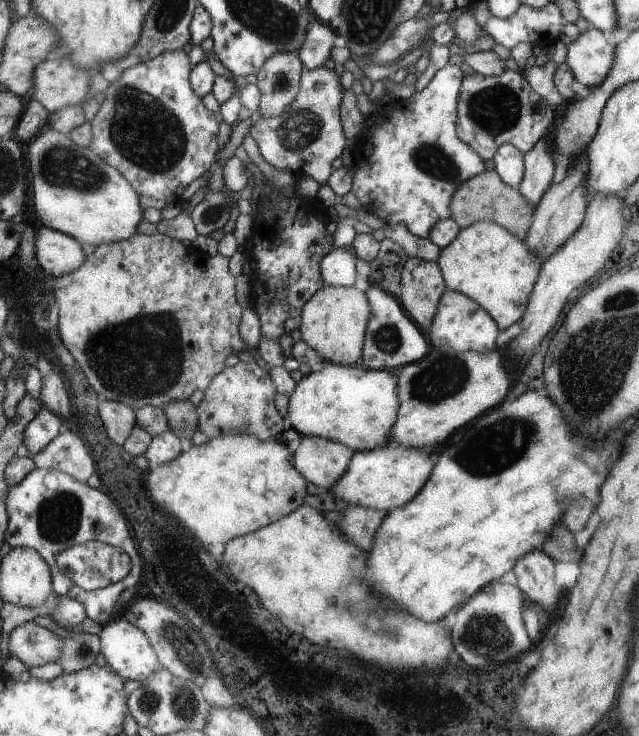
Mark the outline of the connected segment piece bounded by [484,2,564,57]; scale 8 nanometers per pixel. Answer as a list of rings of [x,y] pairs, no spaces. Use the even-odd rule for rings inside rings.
[[[551,2],[537,9],[521,4],[513,17],[501,19],[491,16],[484,30],[496,43],[514,48],[517,44],[532,44],[533,55],[543,53],[544,45],[555,42],[564,25],[563,14],[559,6]]]

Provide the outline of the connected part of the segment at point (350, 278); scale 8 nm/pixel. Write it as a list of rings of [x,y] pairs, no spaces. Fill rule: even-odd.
[[[351,246],[334,248],[322,260],[321,274],[325,286],[352,287],[354,285],[358,256]]]

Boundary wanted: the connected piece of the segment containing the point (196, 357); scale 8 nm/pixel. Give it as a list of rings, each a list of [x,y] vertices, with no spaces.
[[[138,234],[127,238],[125,241],[100,243],[97,245],[97,249],[86,257],[85,264],[80,269],[55,279],[53,286],[55,296],[52,298],[58,300],[58,304],[60,304],[58,327],[62,342],[84,371],[94,394],[100,394],[107,401],[127,404],[135,411],[146,405],[164,408],[170,401],[188,401],[195,390],[204,392],[208,389],[214,378],[223,371],[224,360],[231,354],[238,354],[241,350],[246,350],[255,357],[256,362],[264,363],[258,354],[258,350],[249,349],[241,339],[241,332],[238,332],[238,326],[241,326],[240,316],[242,316],[243,308],[240,304],[236,304],[234,276],[228,270],[228,257],[222,256],[220,253],[217,253],[216,256],[208,256],[208,253],[204,254],[204,252],[200,252],[200,249],[186,248],[181,240],[167,234]]]

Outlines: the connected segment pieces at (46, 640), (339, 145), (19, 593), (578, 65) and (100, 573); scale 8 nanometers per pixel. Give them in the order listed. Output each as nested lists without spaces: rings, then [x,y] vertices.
[[[28,621],[12,632],[9,648],[12,656],[29,668],[41,667],[62,658],[63,640],[46,627]]]
[[[327,67],[311,71],[303,68],[299,85],[298,94],[280,114],[273,117],[261,116],[248,134],[256,141],[264,160],[274,168],[288,168],[294,175],[314,178],[320,185],[325,185],[332,174],[332,162],[346,148],[343,122],[340,122],[341,112],[338,112],[340,102],[343,102],[340,78]]]
[[[16,547],[4,558],[1,591],[6,603],[34,608],[52,592],[50,566],[34,547]]]
[[[592,28],[580,33],[579,38],[568,45],[565,63],[570,67],[576,81],[594,88],[601,85],[615,62],[616,45],[608,42],[605,31]]]
[[[88,541],[69,546],[57,556],[58,568],[84,590],[93,591],[107,587],[122,580],[130,572],[130,556],[123,548],[103,543]]]

